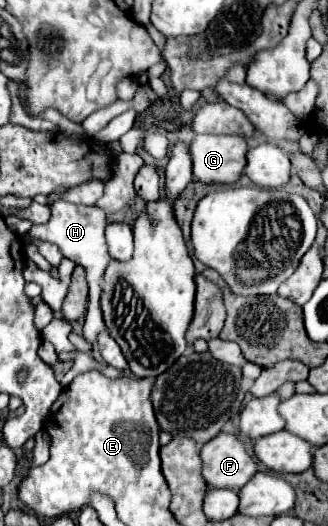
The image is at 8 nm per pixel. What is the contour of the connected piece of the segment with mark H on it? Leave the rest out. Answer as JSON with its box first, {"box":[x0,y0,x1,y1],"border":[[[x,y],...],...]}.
{"box":[27,200,111,344],"border":[[[55,200],[51,206],[51,220],[41,226],[33,226],[27,236],[57,244],[59,250],[63,252],[65,258],[73,260],[75,264],[83,266],[87,270],[87,282],[89,282],[89,308],[85,314],[85,324],[83,324],[83,336],[87,342],[97,344],[99,334],[105,330],[103,322],[103,312],[101,312],[101,292],[103,292],[103,274],[107,266],[111,264],[111,256],[107,250],[107,240],[105,240],[105,216],[97,206],[81,206],[81,204],[71,204],[65,200]]]}

